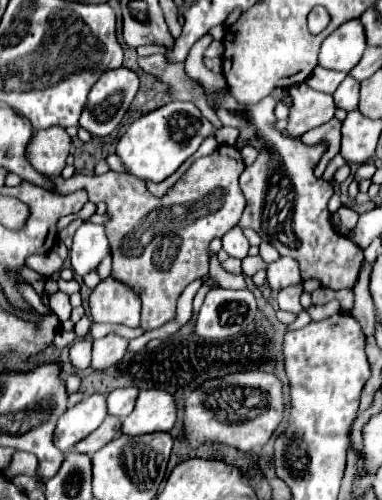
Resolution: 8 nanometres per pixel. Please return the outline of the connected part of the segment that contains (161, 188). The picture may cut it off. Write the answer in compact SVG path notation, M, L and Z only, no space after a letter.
M187 161L187 165L183 165L183 169L179 169L179 173L177 175L171 175L171 177L167 177L167 181L161 181L161 183L151 183L151 181L147 181L147 189L153 193L153 195L157 195L157 197L161 197L181 175L183 175L183 171L187 171L187 167L189 167L191 163Z

